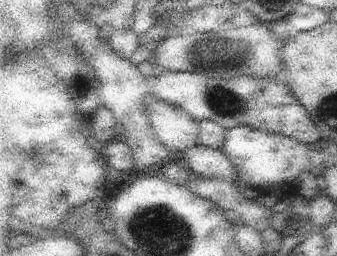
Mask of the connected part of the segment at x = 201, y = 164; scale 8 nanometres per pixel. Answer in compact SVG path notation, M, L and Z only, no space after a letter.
M198 142L180 153L183 165L189 167L192 173L198 176L218 178L225 182L235 182L238 179L233 163L219 149Z

